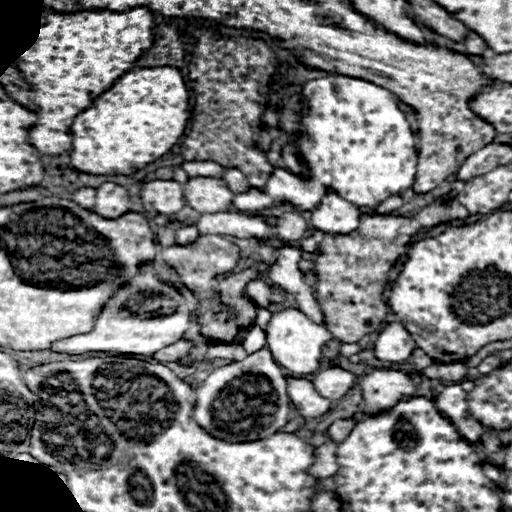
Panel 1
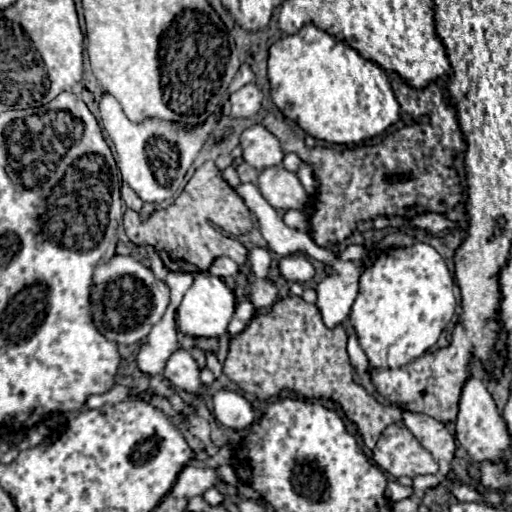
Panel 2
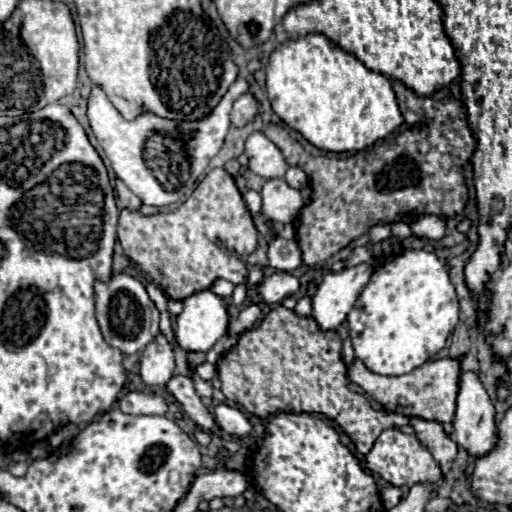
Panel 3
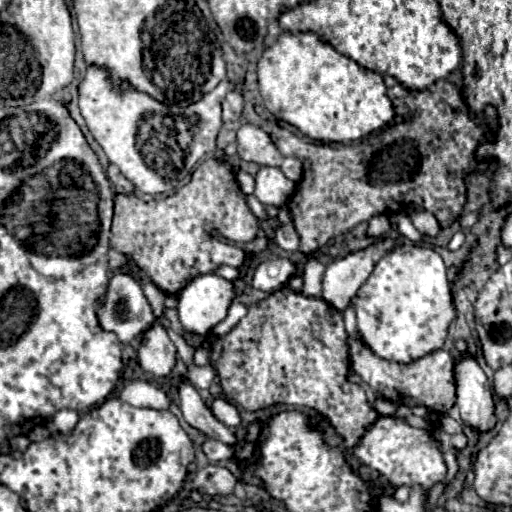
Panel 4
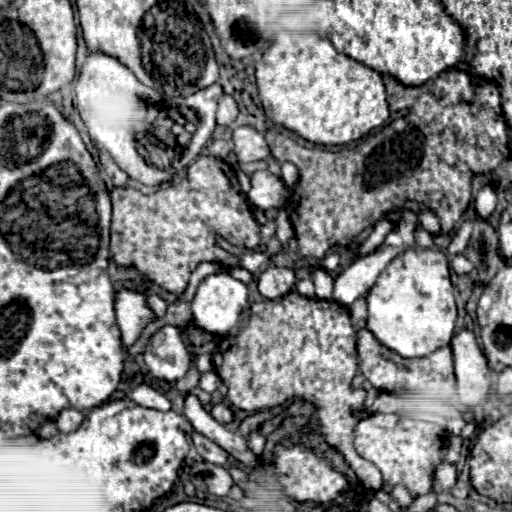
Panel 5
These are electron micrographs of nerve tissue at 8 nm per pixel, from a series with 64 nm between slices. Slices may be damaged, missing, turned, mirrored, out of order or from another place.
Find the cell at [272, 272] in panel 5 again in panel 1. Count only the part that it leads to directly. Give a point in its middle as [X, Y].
[291, 226]

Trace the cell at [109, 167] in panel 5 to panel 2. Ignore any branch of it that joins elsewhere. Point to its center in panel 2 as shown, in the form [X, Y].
[131, 199]

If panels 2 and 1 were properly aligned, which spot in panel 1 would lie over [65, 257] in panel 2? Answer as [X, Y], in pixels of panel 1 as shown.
[171, 440]

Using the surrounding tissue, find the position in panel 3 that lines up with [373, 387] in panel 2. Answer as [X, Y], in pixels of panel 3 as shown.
[372, 396]

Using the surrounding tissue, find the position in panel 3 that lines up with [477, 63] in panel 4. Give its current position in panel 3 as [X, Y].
[482, 72]

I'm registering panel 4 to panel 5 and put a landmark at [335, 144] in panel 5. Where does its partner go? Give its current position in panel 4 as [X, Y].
[335, 140]

